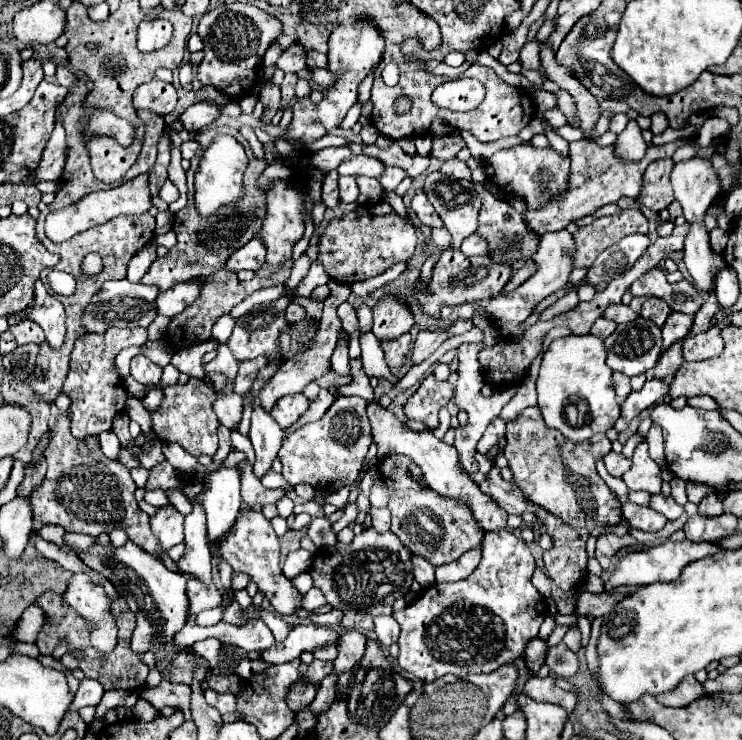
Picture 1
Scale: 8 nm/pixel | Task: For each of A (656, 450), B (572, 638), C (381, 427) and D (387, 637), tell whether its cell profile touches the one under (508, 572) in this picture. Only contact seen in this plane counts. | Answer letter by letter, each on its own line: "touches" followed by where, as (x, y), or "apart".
A: apart
B: apart
C: touches (496, 528)
D: touches (398, 625)

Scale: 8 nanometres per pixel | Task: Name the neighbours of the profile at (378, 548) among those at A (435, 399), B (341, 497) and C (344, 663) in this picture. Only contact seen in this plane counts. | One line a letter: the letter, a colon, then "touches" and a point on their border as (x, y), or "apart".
A: apart
B: apart
C: touches (353, 629)

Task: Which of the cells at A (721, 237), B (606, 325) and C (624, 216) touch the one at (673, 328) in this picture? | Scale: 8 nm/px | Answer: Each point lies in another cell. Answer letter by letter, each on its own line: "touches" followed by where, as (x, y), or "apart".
A: apart
B: apart
C: apart

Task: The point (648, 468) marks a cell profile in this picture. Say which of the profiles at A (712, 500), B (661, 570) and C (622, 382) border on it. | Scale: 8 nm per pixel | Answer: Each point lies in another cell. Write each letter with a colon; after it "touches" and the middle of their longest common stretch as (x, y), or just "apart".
A: apart
B: apart
C: apart

